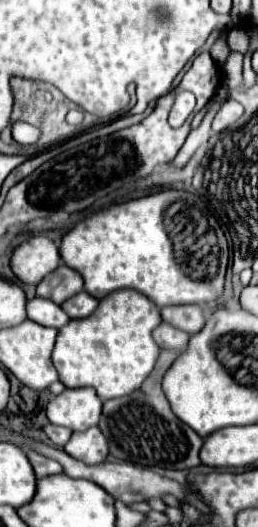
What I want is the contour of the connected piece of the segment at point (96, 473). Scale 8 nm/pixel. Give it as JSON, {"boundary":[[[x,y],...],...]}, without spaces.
{"boundary":[[[32,441],[32,443],[34,443],[34,449],[36,449],[38,453],[56,459],[56,461],[64,467],[64,471],[66,471],[68,477],[74,477],[74,479],[88,479],[88,481],[100,485],[102,489],[106,489],[114,499],[120,499],[120,501],[126,503],[126,505],[140,503],[140,501],[144,501],[144,499],[152,499],[152,497],[162,499],[164,495],[174,495],[178,501],[184,501],[184,497],[186,497],[186,489],[184,489],[178,481],[168,479],[168,477],[162,477],[162,475],[150,471],[148,467],[140,467],[140,465],[134,465],[134,463],[108,463],[108,461],[106,461],[104,465],[100,465],[100,467],[90,467],[90,465],[80,463],[78,459],[72,459],[72,457],[70,457],[66,451],[62,451],[62,449],[44,445],[44,443],[40,443],[40,441]]]}

